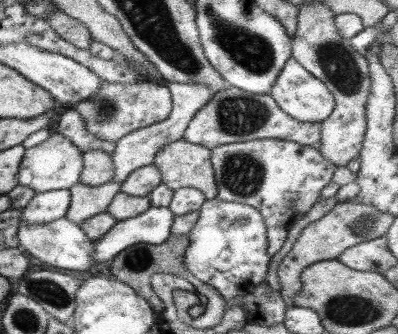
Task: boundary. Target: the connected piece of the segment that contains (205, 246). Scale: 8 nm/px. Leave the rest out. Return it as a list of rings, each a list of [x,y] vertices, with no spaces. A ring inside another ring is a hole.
[[[218,198],[205,200],[199,212],[200,216],[196,224],[187,234],[189,245],[183,260],[191,274],[200,282],[213,286],[226,302],[237,296],[246,296],[256,286],[266,282],[271,256],[267,253],[267,228],[260,212],[250,205],[226,202]]]

